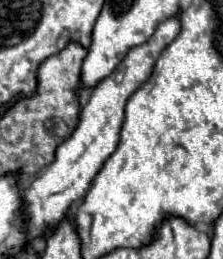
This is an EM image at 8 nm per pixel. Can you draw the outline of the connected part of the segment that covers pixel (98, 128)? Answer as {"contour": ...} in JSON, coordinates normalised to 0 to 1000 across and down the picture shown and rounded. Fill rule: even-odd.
{"contour":[[[798,69],[735,77],[655,170],[583,185],[583,201],[565,208],[565,224],[538,239],[529,263],[413,347],[386,409],[359,432],[359,471],[350,471],[341,502],[323,510],[323,525],[269,556],[269,571],[251,579],[251,610],[206,649],[206,664],[188,680],[170,680],[108,734],[117,811],[135,826],[126,927],[188,903],[197,880],[215,880],[233,896],[233,880],[287,842],[287,826],[341,780],[359,780],[368,757],[386,757],[386,741],[404,734],[404,695],[422,695],[422,680],[448,664],[457,633],[493,610],[493,595],[529,564],[529,525],[538,525],[547,471],[556,471],[565,386],[628,324],[646,324],[664,309],[717,201],[798,139],[798,124],[807,124]]]}

